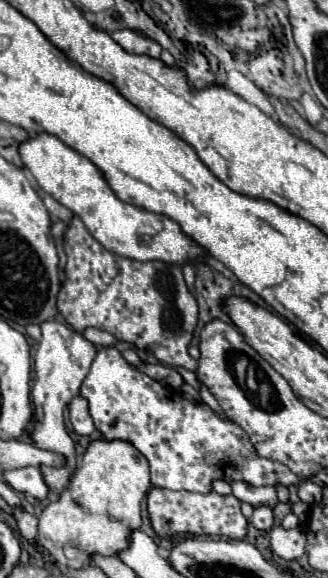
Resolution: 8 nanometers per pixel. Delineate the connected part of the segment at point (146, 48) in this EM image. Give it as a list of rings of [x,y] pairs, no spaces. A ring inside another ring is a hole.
[[[123,28],[123,30],[115,30],[113,34],[113,40],[119,42],[127,52],[137,52],[137,54],[147,54],[147,56],[153,56],[153,58],[159,58],[161,56],[161,46],[147,38],[143,32],[139,30],[129,30],[129,28]]]

